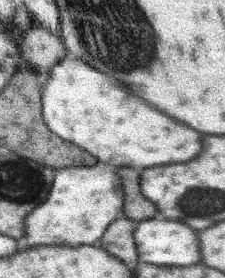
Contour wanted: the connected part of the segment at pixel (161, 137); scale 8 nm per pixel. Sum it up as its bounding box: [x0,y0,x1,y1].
[41,54,204,169]

